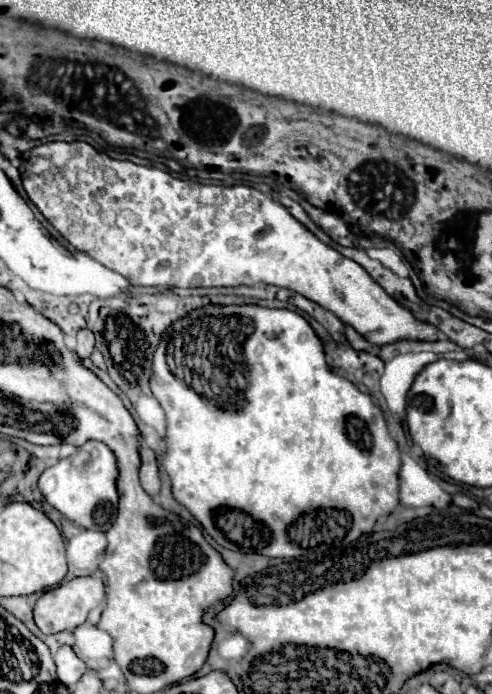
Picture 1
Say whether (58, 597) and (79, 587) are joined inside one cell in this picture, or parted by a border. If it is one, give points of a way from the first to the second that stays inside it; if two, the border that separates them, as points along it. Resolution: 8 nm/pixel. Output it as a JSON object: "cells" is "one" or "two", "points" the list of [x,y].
{"cells":"one","points":[[68,592]]}

